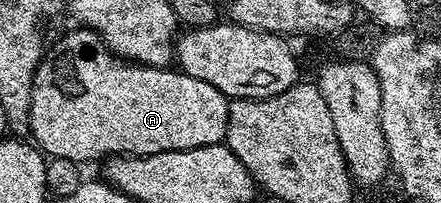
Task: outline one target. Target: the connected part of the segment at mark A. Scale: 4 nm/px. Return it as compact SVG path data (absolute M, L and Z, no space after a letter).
M83 25L75 29L77 31L66 32L53 47L51 44L47 48L34 73L30 97L30 135L45 156L54 159L66 157L87 165L91 159L104 161L113 155L150 155L225 142L230 100L214 89L214 85L198 81L198 77L190 77L179 69L129 63L114 54L98 32Z

